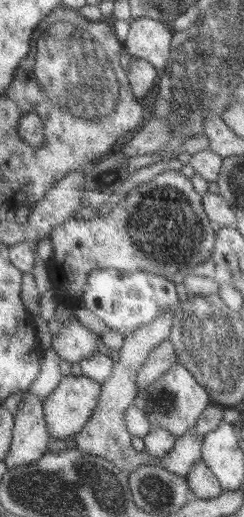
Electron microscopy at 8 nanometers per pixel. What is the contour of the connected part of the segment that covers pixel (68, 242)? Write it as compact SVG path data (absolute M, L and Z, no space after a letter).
M164 170L132 189L124 200L121 200L105 216L95 216L85 220L75 216L52 229L49 239L54 247L54 276L62 276L62 283L56 288L64 297L76 298L82 302L86 292L86 279L90 272L97 269L116 269L119 271L140 271L148 274L172 278L176 272L182 272L186 266L202 263L213 254L214 240L217 240L215 230L210 226L209 216L202 210L202 196L196 192L192 181L180 171Z

